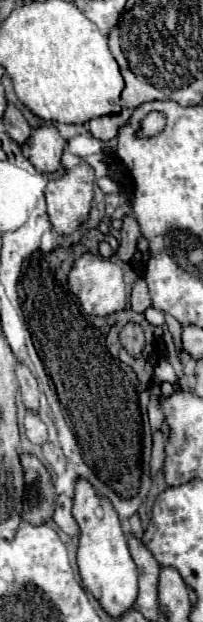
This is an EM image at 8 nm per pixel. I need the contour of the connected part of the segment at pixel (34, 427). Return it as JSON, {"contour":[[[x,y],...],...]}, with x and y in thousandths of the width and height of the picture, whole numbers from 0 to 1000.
{"contour":[[[133,661],[123,667],[123,696],[153,712],[222,712],[232,709],[232,683],[202,677],[202,670],[172,661]]]}

